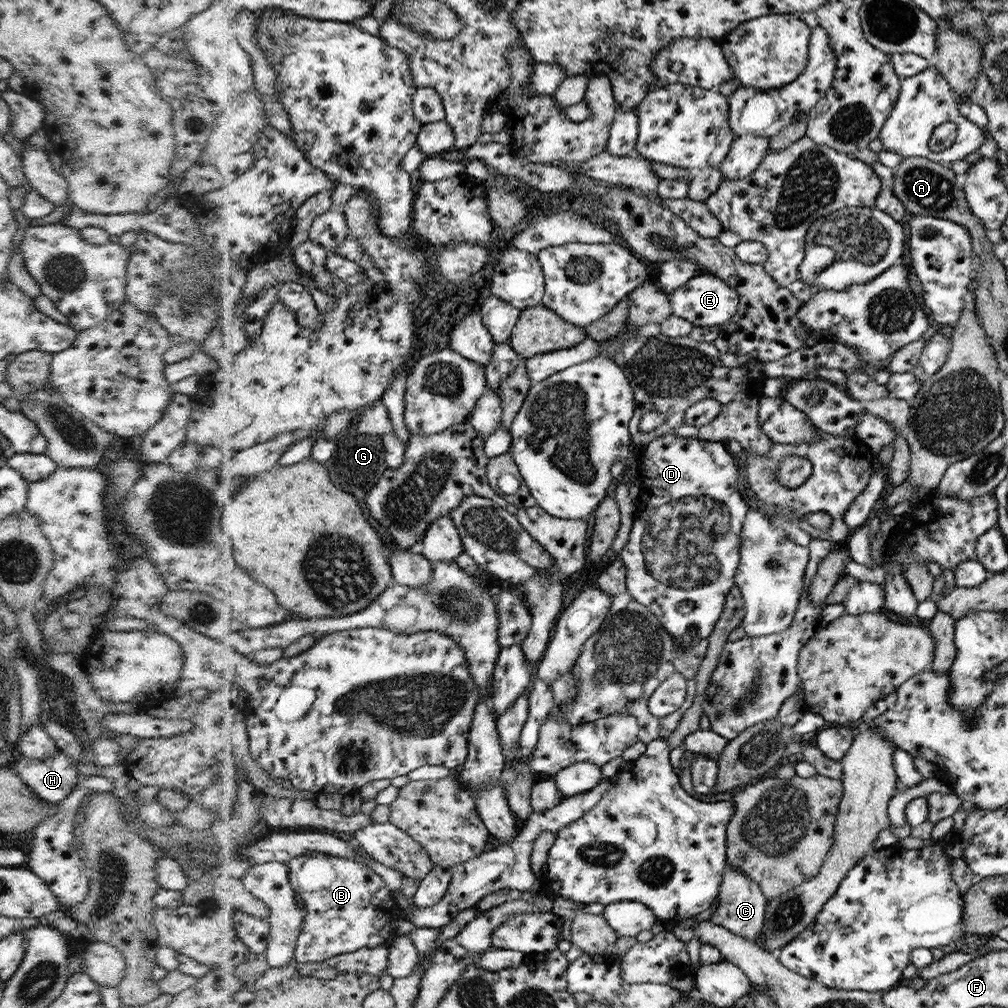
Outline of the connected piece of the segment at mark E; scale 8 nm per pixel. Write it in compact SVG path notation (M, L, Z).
M698 273L688 283L668 294L673 315L685 318L695 326L714 326L728 323L737 314L740 294L730 288L721 277L709 273Z

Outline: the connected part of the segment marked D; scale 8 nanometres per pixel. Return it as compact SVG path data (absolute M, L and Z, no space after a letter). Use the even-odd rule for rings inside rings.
M665 434L643 446L639 458L638 512L629 541L618 558L628 569L626 588L630 596L658 617L662 628L677 640L681 652L686 653L685 644L696 643L698 637L708 638L722 615L726 594L734 586L734 574L740 566L740 534L748 506L738 488L736 462L720 441Z

